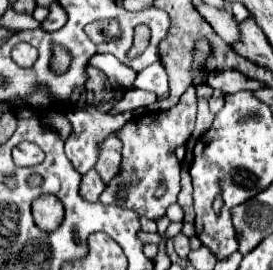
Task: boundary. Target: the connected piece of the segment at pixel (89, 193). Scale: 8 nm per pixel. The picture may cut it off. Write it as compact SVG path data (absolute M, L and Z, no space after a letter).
M92 169L92 171L88 171L88 173L82 177L79 192L86 201L98 201L100 193L102 193L104 189L106 189L106 183L100 179L98 171Z

